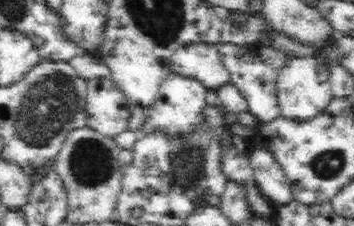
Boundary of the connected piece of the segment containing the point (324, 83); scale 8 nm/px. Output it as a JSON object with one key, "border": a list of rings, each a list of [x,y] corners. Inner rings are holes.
{"border":[[[289,57],[277,76],[277,98],[281,114],[285,117],[309,119],[328,106],[333,95],[328,67],[315,57]]]}

